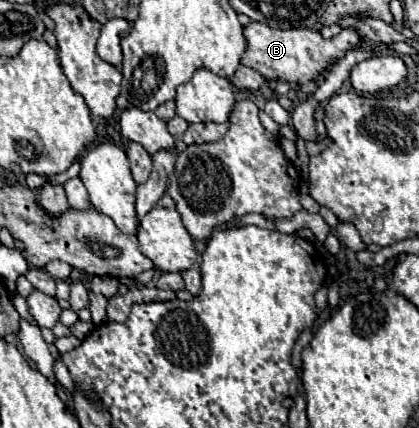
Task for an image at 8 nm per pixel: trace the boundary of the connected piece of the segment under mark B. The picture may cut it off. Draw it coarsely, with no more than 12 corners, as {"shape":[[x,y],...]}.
{"shape":[[251,22],[241,64],[267,80],[309,84],[359,32]]}

